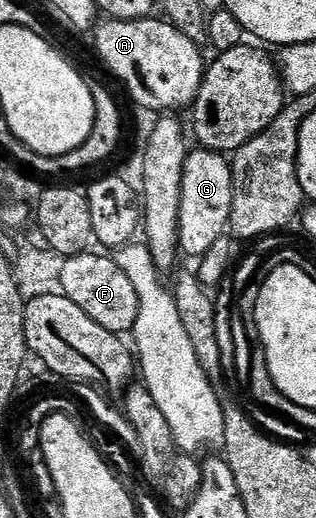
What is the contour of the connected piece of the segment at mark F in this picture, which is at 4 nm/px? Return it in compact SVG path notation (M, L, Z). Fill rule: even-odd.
M87 251L71 255L61 264L61 292L74 302L87 316L102 325L108 332L126 335L135 330L140 302L137 290L111 256L96 255Z

